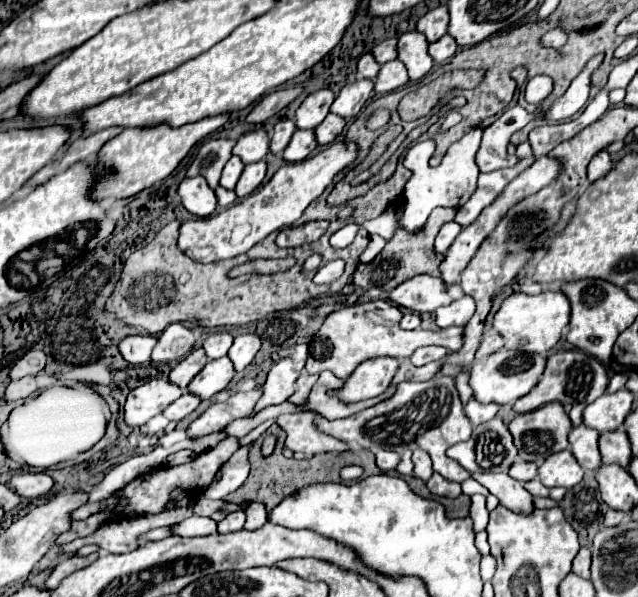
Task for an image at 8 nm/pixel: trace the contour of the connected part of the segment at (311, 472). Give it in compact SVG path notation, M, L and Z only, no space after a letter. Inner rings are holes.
M274 423L262 437L258 437L252 447L250 447L250 475L248 479L244 481L244 485L234 493L230 495L226 501L230 503L254 503L254 501L260 501L266 505L266 511L270 513L270 509L274 505L280 505L282 503L282 497L288 497L290 493L296 493L298 487L306 487L306 485L316 485L316 483L340 483L340 469L346 467L346 465L358 465L364 469L364 475L362 479L370 477L370 475L380 475L382 471L376 467L374 463L374 455L368 451L368 449L360 449L360 451L344 451L344 453L322 453L322 455L314 455L312 459L304 459L304 461L296 461L296 459L286 459L282 455L282 447L284 447L284 435L282 435L282 429ZM268 433L276 433L280 439L278 439L278 445L274 449L274 453L270 455L270 459L262 459L260 455L260 445L264 441L264 437Z

